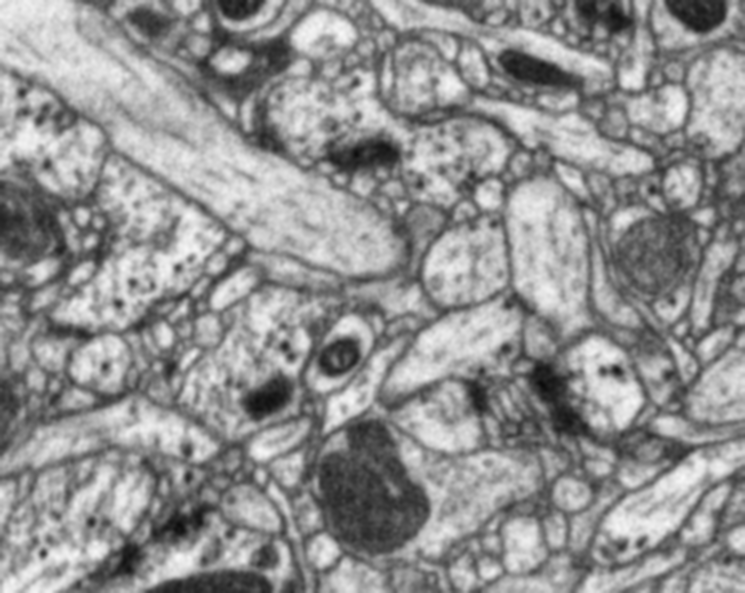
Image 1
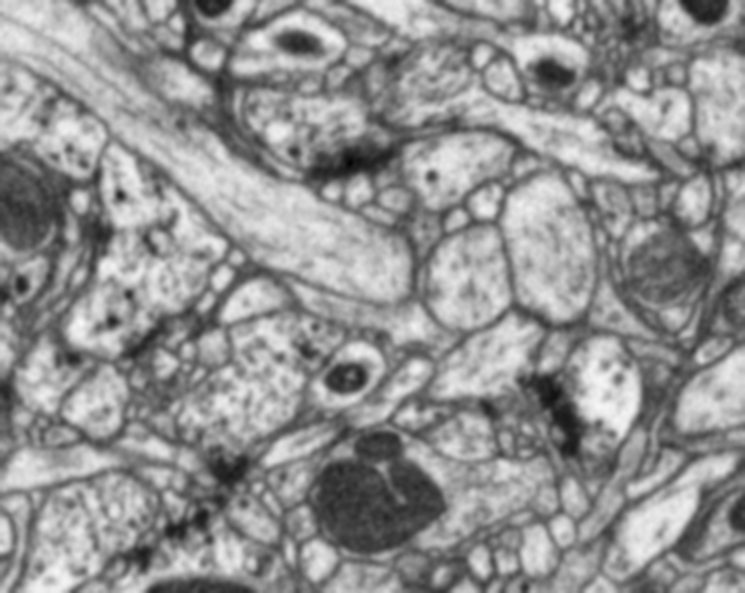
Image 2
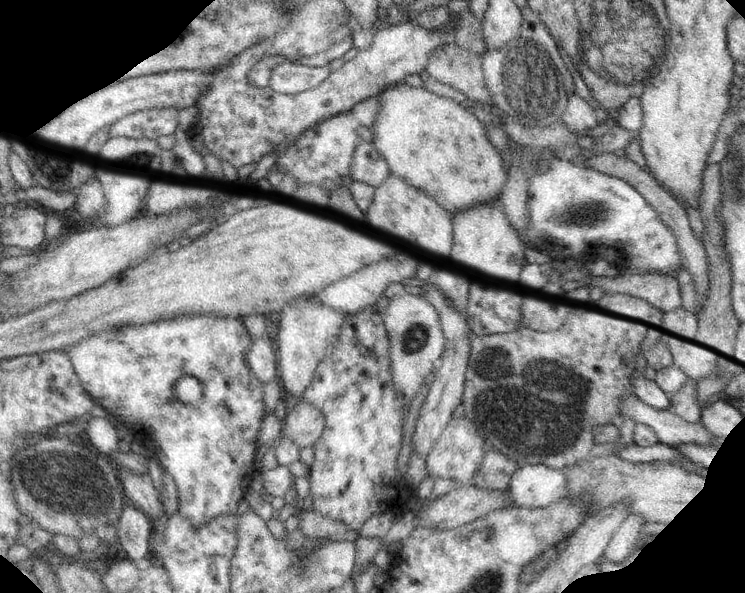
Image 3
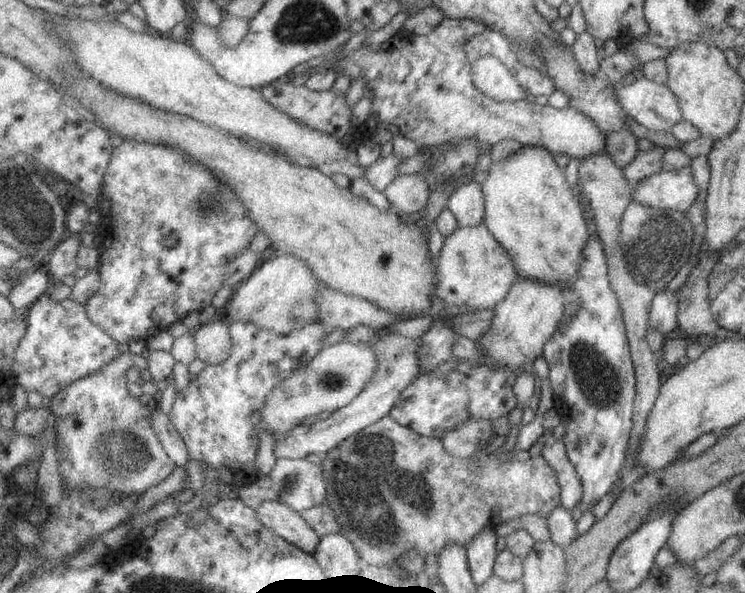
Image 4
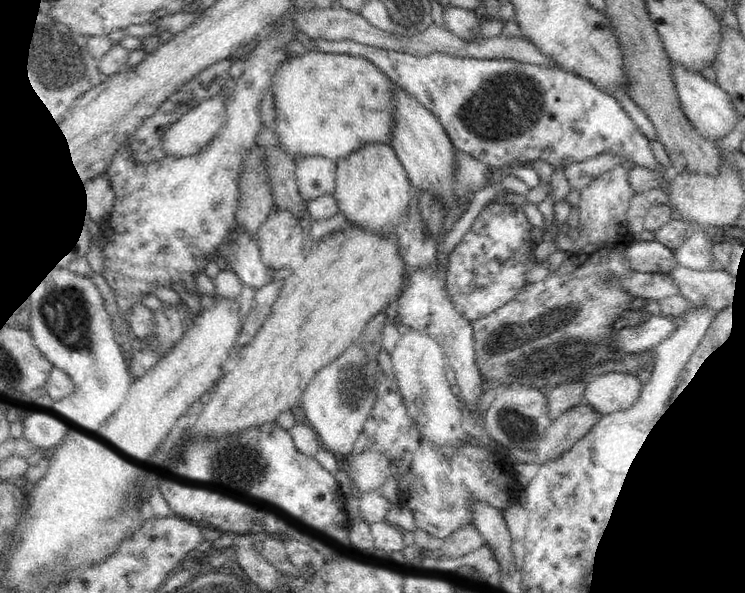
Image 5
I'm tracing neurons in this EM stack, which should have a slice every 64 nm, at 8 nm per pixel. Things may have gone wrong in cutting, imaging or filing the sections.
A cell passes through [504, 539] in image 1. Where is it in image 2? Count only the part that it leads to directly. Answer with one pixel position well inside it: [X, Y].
[538, 554]

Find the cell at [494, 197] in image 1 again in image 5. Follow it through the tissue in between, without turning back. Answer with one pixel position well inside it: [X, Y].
[315, 175]

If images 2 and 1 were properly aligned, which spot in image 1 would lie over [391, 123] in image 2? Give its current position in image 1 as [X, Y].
[390, 114]

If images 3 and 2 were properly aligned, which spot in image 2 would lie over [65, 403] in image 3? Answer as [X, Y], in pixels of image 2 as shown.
[78, 161]

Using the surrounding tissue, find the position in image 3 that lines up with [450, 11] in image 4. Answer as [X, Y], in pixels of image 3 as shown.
[214, 69]

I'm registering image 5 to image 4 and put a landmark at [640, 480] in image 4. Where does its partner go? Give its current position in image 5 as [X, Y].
[619, 76]

